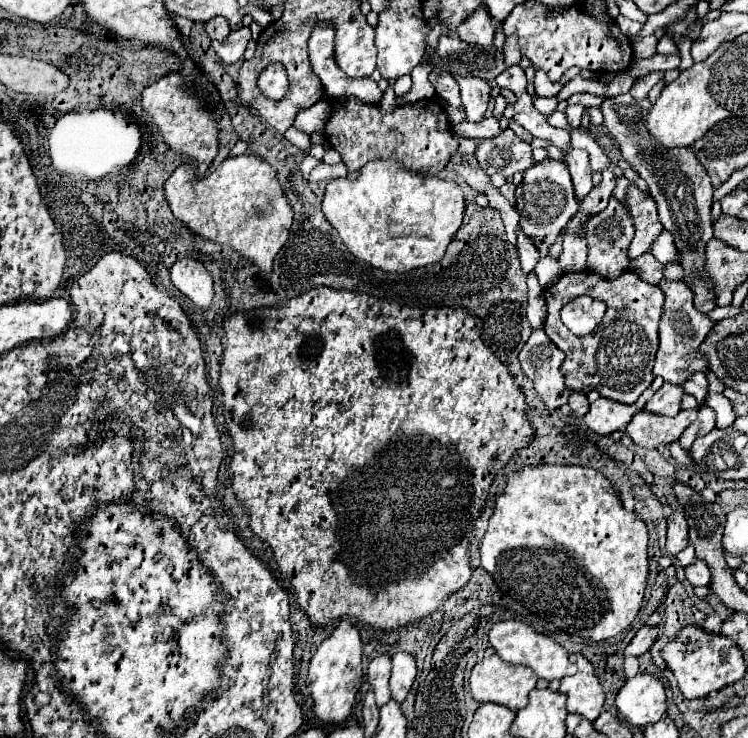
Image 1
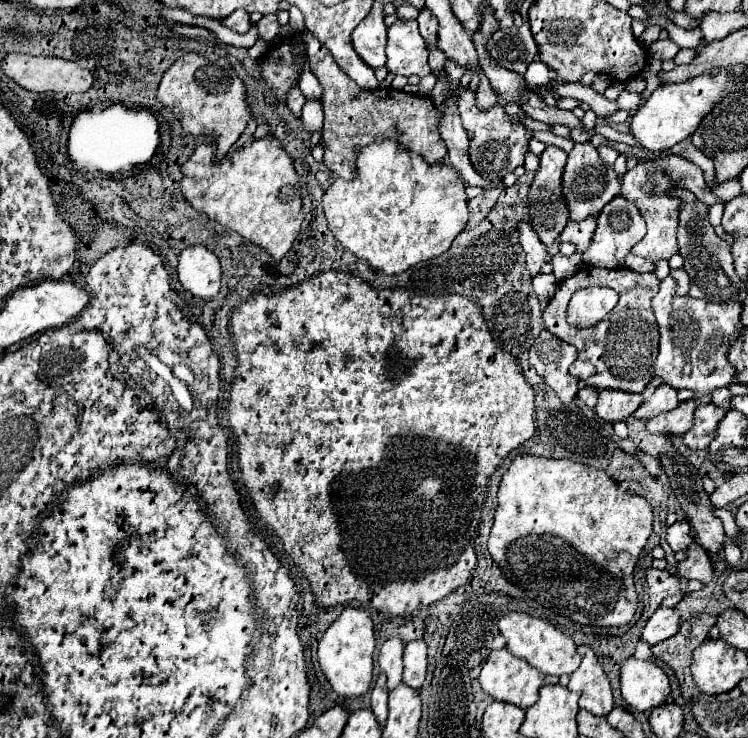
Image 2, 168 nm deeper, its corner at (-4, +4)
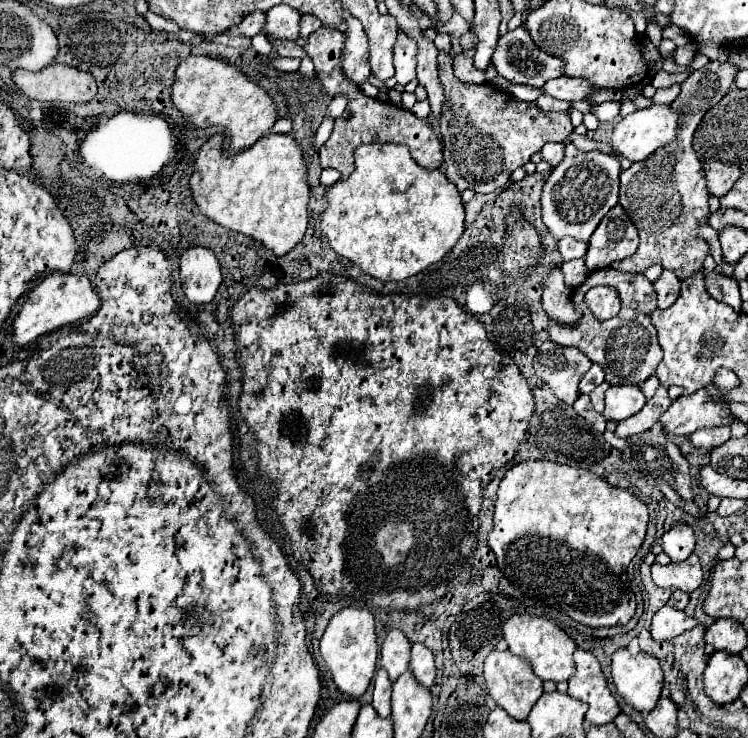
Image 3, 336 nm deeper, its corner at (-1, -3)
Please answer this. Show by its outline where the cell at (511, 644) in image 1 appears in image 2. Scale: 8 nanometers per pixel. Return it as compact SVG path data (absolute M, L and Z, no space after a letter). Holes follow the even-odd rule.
M509 613L503 615L499 619L499 631L507 641L507 649L515 655L525 659L531 667L539 669L545 675L571 675L579 663L581 663L581 655L577 653L577 645L573 643L571 637L567 637L565 633L561 633L559 629L555 629L551 623L535 619L527 613Z

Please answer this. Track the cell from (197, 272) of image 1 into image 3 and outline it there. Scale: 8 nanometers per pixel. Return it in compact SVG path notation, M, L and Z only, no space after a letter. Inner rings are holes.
M188 248L180 258L180 280L184 294L190 302L212 302L218 286L222 284L218 258L210 248Z

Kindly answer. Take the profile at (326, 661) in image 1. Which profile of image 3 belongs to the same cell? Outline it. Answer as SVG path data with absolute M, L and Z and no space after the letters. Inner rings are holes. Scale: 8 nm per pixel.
M348 606L336 612L320 640L320 654L332 672L336 688L342 694L360 698L366 692L376 670L378 644L374 632L374 614L368 608L356 608L356 606Z

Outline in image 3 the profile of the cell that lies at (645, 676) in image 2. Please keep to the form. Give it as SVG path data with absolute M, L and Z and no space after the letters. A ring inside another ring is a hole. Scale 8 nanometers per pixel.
M618 648L612 654L612 676L616 692L626 704L638 712L650 712L662 690L662 668L656 656L648 652L630 654L628 648Z

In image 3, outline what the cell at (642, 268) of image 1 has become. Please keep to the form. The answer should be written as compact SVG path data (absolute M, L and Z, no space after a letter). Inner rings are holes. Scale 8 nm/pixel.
M664 270L658 282L654 282L654 290L658 296L658 308L668 308L674 304L678 292L680 292L680 280L676 278L674 272Z

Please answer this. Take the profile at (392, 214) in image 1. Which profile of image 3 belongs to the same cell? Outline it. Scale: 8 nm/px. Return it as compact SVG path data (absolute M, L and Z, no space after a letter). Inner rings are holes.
M404 144L360 146L354 158L354 172L346 180L338 180L326 192L328 208L322 214L320 228L330 246L378 280L406 280L442 260L464 232L464 210L456 184L452 184L442 170L426 170L418 166Z

